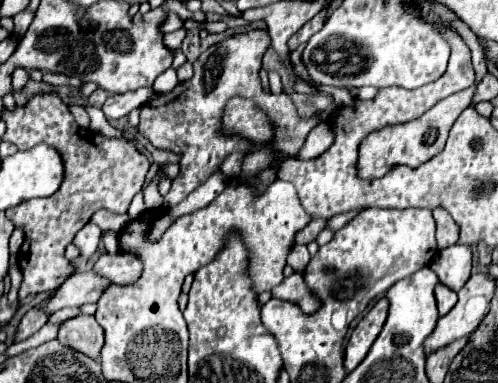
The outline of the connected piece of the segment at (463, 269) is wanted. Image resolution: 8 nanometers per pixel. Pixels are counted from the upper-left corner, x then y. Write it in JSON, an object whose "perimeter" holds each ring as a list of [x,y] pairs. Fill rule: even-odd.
{"perimeter":[[[454,244],[436,254],[436,258],[428,264],[440,278],[440,282],[454,292],[458,292],[466,280],[470,278],[472,268],[472,250],[464,244]]]}

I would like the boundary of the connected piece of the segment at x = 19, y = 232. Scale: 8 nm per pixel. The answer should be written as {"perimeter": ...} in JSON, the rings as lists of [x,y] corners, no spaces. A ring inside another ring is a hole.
{"perimeter":[[[16,227],[9,240],[9,250],[11,254],[17,255],[19,253],[24,238],[25,236],[23,230],[21,228]]]}

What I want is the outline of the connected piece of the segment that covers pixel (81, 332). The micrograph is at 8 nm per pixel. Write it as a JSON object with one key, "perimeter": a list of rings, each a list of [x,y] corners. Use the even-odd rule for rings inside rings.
{"perimeter":[[[78,314],[60,324],[56,340],[64,346],[70,346],[72,350],[80,350],[86,356],[96,358],[104,344],[104,332],[94,316]]]}

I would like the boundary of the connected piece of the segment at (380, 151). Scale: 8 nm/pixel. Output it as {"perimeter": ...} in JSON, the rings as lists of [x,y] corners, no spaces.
{"perimeter":[[[476,86],[466,88],[466,90],[458,92],[458,94],[452,94],[452,96],[444,98],[444,100],[440,100],[436,106],[432,106],[420,118],[414,118],[410,122],[396,124],[396,126],[386,126],[382,130],[372,132],[360,144],[360,158],[358,158],[358,170],[362,172],[360,176],[366,178],[366,180],[370,180],[374,176],[382,176],[392,166],[398,166],[398,164],[406,164],[406,166],[416,168],[422,162],[426,162],[432,156],[436,156],[444,148],[446,138],[448,138],[448,132],[450,132],[452,124],[456,122],[456,118],[460,116],[460,112],[472,104],[474,88]]]}

